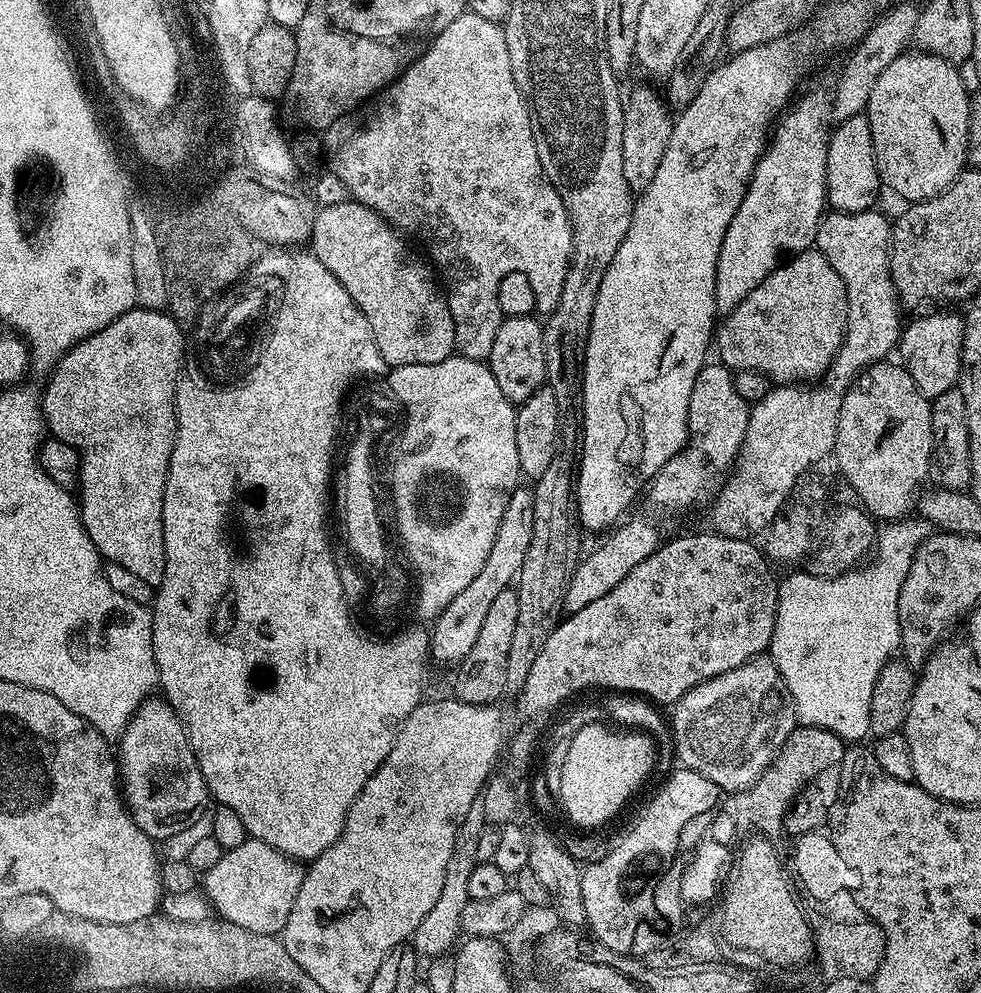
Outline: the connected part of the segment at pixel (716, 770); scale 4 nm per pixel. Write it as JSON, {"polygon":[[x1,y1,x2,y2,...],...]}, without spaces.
{"polygon":[[771,658,748,660,726,674,718,674,714,679,694,686,682,699,676,701,671,712,672,736,676,739,679,763,710,778,710,782,717,784,724,794,743,792,760,768,770,766,786,738,790,738,798,726,796,705,792,703,792,695]]}

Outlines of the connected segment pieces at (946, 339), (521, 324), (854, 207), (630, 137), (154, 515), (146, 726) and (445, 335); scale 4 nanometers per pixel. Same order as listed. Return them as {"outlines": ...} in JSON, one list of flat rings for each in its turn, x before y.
{"outlines":[[[936,312,933,316,922,316,903,325,898,345,899,359,904,369,914,378,914,386,923,396,946,394,946,390,957,387,960,378,960,359,964,341,964,321,958,315]],[[535,315,503,317,498,326,498,334,494,334,494,346,486,361,502,394,506,394,510,403,517,406,546,384,544,326,536,319]],[[861,114,858,116,851,116,845,120,839,121,835,125,836,129,831,129,828,137,828,153,826,154,826,190,828,191,826,197,826,204,829,209,838,212,867,212,877,207,876,199,879,198,880,192,882,193,882,185,880,182,880,175,878,174,878,166,876,165,876,159,874,158,874,138,870,134,870,122,867,115]],[[652,88,632,92,629,96,627,93,622,126,622,154,618,160,618,171,626,174,626,182,631,186,633,193,644,192,646,186,650,186,658,166,662,166,662,154,666,154,673,123,673,109,661,93,659,96]],[[134,307,122,314,110,326,98,330,93,336,87,336,76,344,51,369,52,377,42,391,42,411,49,433,55,439,74,446,80,455,80,486,78,489,78,507,80,517,86,526,86,534,90,534,90,542,100,551,101,557,109,564,117,564,130,570,142,582,158,586,162,582,162,574,166,570,166,546,162,530,162,502,166,490,166,474,170,466,170,454,176,441,176,386,180,382,182,365,186,359,186,332,172,321,173,317,167,311,155,308]],[[147,698,141,701,130,722,124,728,124,735,119,737,118,780,122,785,124,802,131,812,134,822,153,841,163,842,170,834,186,830,186,826,198,822,204,812,210,808,210,793,202,778,202,770,196,761,194,750,188,741,188,735,178,714,163,698]],[[351,198,338,202,338,206,320,208,314,218,313,230,310,237,310,245,312,244,312,248,310,247,311,255,318,257,322,262,322,266,326,266,326,270,330,270,330,274,334,274,334,278,338,278,338,282,342,282,346,294,350,294,350,298,356,303,358,310,362,310,362,314,374,334,374,342,378,346,382,358,392,368,418,366,419,364,429,364,430,362,442,362,447,356,453,355,456,347,454,318,450,314,450,306,448,305,445,293,442,291,441,285,434,279,433,269,429,267,427,263,424,263,425,265,419,264,419,262,416,261,415,254,412,253,404,243,406,243,405,237,401,235,397,229,391,227,387,220,381,218,374,210,362,206,359,202]]]}

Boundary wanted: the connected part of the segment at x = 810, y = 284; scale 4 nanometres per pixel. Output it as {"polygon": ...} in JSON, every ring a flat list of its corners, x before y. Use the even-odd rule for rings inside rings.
{"polygon":[[815,250,799,252,798,255,791,257,787,262,781,264,780,267,775,268,758,287,750,290,748,297,733,312,729,312,723,317,722,323,714,332,714,348,715,351,716,348,720,351,720,356,718,356,719,363,732,370,754,370,755,372,760,372,768,377,769,381,775,382,780,386,800,386,805,382,819,381,832,364,833,358,838,354,838,350,844,341,844,334,848,331,847,309,846,286,844,285,844,279,838,274,838,270,834,270,834,266,830,266,830,262,826,262,826,258,821,252]]}

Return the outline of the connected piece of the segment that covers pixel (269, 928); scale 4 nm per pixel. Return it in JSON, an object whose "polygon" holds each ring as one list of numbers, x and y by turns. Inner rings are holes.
{"polygon":[[249,838,242,842,242,846,227,849,218,866,214,866,214,870,203,873,202,892,208,897,215,911,216,908,220,911,217,913,223,919,260,935,276,936,283,933,286,918,290,918,290,910,294,906,294,898,298,898,298,890,302,886,304,874,305,869,297,861,283,856,281,852,274,850,274,846,266,842]]}

